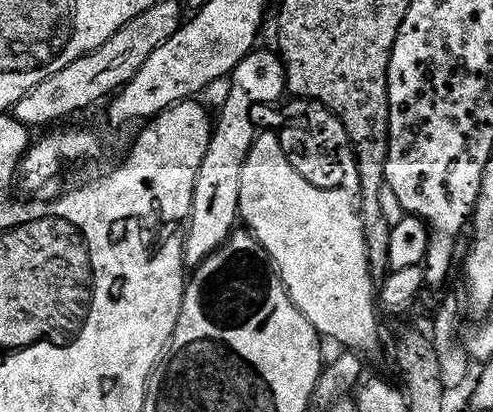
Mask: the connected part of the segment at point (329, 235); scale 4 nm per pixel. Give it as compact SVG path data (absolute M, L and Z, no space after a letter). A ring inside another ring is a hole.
M259 131L245 156L240 172L238 215L245 222L243 225L261 242L290 300L300 310L300 314L312 322L319 337L327 341L339 340L343 349L358 354L370 352L377 346L378 316L374 313L376 280L370 274L364 230L360 226L355 201L347 193L321 189L302 179L284 160L275 131Z

